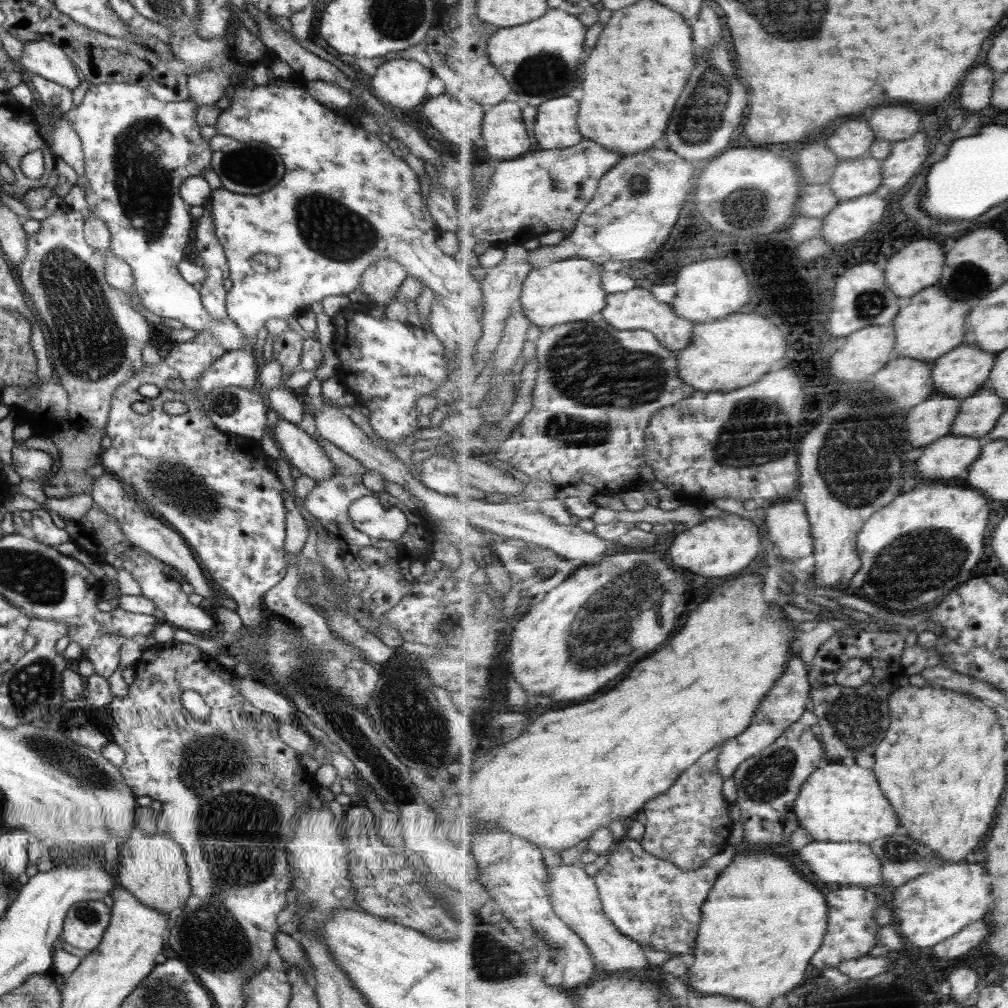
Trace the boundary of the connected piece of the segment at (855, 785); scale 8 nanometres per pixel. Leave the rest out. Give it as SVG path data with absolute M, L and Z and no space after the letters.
M832 762L816 771L804 785L804 792L800 794L799 800L796 802L795 812L798 820L804 820L804 822L800 822L800 824L804 824L801 827L812 834L814 841L820 840L820 842L850 842L872 845L885 837L896 835L901 827L898 812L892 806L890 798L882 790L880 779L875 770L852 762Z

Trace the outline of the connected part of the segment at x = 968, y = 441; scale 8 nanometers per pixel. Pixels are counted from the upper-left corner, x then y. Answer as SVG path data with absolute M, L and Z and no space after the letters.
M943 436L925 447L925 453L918 460L920 480L954 480L967 476L971 466L983 456L984 445L978 437Z

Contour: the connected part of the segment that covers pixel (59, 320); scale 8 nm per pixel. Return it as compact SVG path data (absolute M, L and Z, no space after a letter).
M68 205L61 207L46 219L40 220L41 229L27 237L28 250L21 268L18 281L23 293L34 306L36 317L42 318L50 330L51 364L53 372L60 377L60 385L68 391L68 418L79 428L106 428L112 396L120 384L132 380L132 376L144 368L142 350L151 341L152 325L135 311L129 296L110 286L105 277L105 256L85 241L85 220L79 212Z

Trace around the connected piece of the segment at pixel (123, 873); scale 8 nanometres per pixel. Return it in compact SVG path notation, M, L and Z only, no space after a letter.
M138 827L134 828L132 836L120 845L119 857L118 884L127 888L142 904L170 915L185 907L191 891L185 854L166 833L160 831L146 836Z

